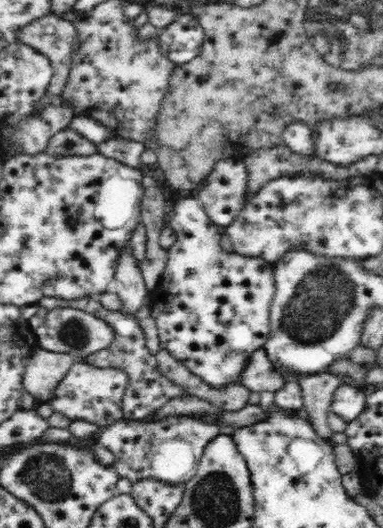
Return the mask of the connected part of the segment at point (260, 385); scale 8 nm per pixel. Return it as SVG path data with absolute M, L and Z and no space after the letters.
M264 349L255 350L243 370L240 383L250 392L277 393L287 382L287 378L275 369Z

